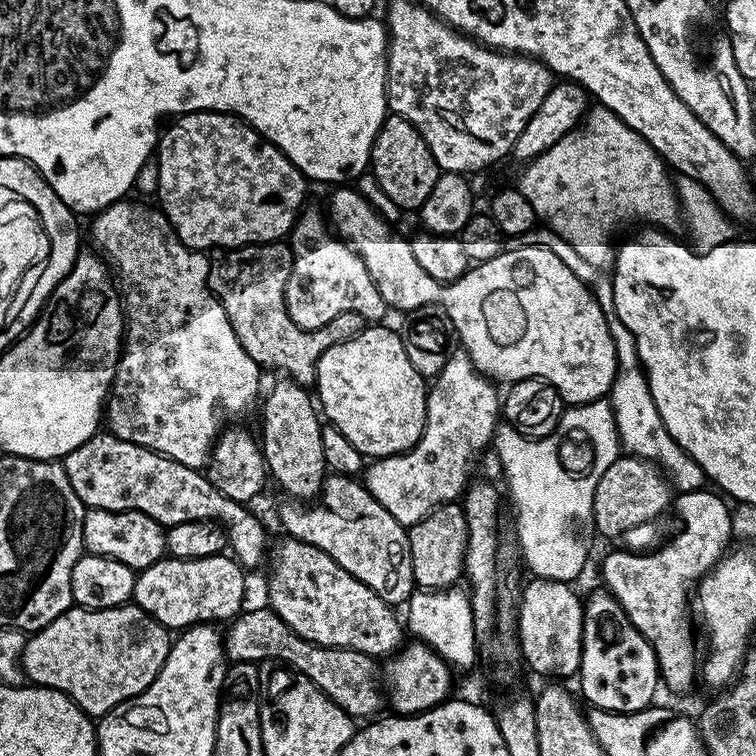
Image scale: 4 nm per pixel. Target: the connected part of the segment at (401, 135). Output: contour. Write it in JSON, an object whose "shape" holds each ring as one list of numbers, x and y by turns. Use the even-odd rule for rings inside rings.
{"shape":[[385,116,384,125,378,130,376,141,372,143,370,175,376,179,378,186,382,186,382,190,386,190,386,194,390,194,390,199,401,210,419,210,440,174,419,127,406,116]]}

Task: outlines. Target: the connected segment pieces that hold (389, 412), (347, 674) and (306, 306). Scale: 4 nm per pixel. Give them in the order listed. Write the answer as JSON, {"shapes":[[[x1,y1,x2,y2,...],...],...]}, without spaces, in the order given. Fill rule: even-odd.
{"shapes":[[[384,326,365,327,364,331,354,338,330,345,316,367,314,396,323,419,331,427,337,428,342,438,353,444,365,458,393,456,411,450,424,433,428,409,425,377,420,376,410,363,403,335,399,331,391,332,388,328,380,327]],[[249,607,247,610,241,611,240,615,227,625,227,628,229,627,228,632,226,628,223,637,224,651,229,661,250,664,261,662,260,660,272,660,277,656,282,663,297,668,295,671,299,675,310,678,310,682,314,682,314,686,321,688,334,703,342,706,342,710,346,710,348,716,353,718,368,716,364,718,372,718,379,713,376,711,380,708,380,700,382,704,382,680,378,675,377,661,373,657,349,648,331,648,321,644,311,644,306,638,302,638,294,630,290,630,290,626,286,626,286,622,282,622,282,618,278,618,278,614,273,612,271,607,263,607,252,609]],[[311,206,305,207,296,218,296,224,290,233,292,250,292,273,286,282,286,306,290,318,299,328,321,328,334,318,347,312,358,314,366,322,380,322,384,315,390,312,388,303,382,298,374,278,370,278,370,270,362,262,352,245,345,244,330,227,325,213]]]}

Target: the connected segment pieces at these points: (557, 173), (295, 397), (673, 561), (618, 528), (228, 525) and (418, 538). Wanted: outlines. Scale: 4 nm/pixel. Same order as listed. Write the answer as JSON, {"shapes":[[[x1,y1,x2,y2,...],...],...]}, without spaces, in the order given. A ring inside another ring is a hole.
{"shapes":[[[593,107,583,117,578,130,565,134,550,150,523,165,518,187,522,194,534,206,537,221,543,222,553,232,559,234,574,251,590,262,590,266,608,270,616,263,617,245,612,244,612,231,616,224,627,220,645,220,645,225,660,230,672,230,676,224,676,192,672,189,669,169,663,160,645,140,622,118,618,118,608,108]],[[280,378,264,400,258,443,260,451,264,453,264,466,271,479,273,476,277,486,288,495,285,497,293,501,315,501,324,487,326,465,321,427,322,420,309,389,303,384,295,384,293,380]],[[693,490,680,492,675,497,674,512,676,508,680,515,680,529,657,552,612,552,604,560,603,587,612,593,622,610,626,610,632,625,650,642,660,667,663,687,672,692,688,692,692,683,698,680,698,656,696,660,696,644,692,641,693,621,690,619,690,586,699,582,715,566,729,551,731,544,728,543,734,540,729,501,723,495,712,492]],[[624,454,608,467,598,478,594,490,594,510,592,524,604,536,620,536,632,532,643,524,651,522,655,516,669,511,674,500,674,488,669,477,651,460,641,460,639,456]],[[111,434,90,437,63,457,62,463,66,478,70,478,70,486,85,509,141,512,165,526,214,520,223,527,227,547,241,568,251,570,265,563,270,539,263,522,251,512,251,507,223,496,203,471,182,466,169,456,159,456,157,452]],[[459,503,438,506,422,522,407,529,410,542,410,566,414,570,415,587,420,590,450,588,464,575,464,555,468,531,466,514]]]}

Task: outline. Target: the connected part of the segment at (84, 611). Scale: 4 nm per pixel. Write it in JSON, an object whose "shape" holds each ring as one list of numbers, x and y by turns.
{"shape":[[129,602,118,608,67,608,54,622,39,628,25,639,20,665,33,685,65,692,89,717,105,716,111,708,132,700,154,682,158,670,172,649,169,629,163,628,150,614]]}

